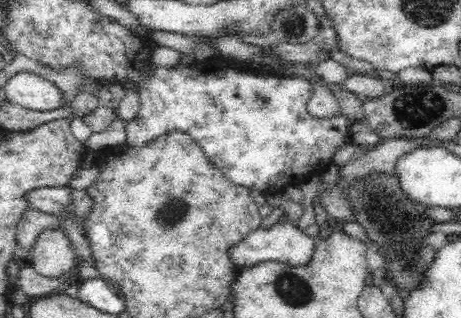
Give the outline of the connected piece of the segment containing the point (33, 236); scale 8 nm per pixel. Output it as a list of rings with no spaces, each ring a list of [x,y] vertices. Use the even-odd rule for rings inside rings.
[[[29,209],[24,215],[21,217],[21,222],[17,224],[16,242],[27,256],[31,257],[34,244],[41,231],[45,229],[61,231],[63,226],[60,218],[41,212],[39,209]]]

